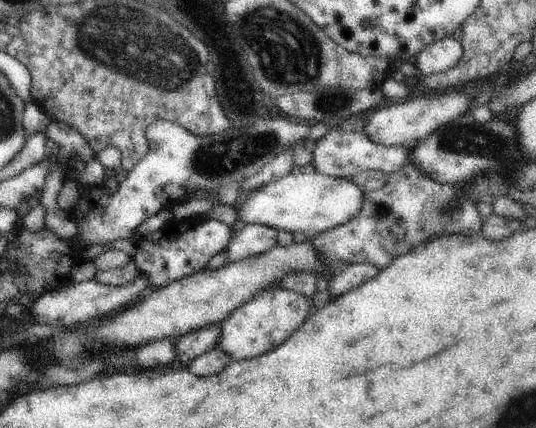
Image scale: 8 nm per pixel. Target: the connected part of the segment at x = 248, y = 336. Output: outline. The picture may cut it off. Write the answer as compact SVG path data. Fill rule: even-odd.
M275 286L259 292L251 301L238 307L221 324L217 347L223 349L233 361L253 359L263 353L269 353L283 345L283 341L287 341L287 337L305 323L311 305L311 299L285 288Z

